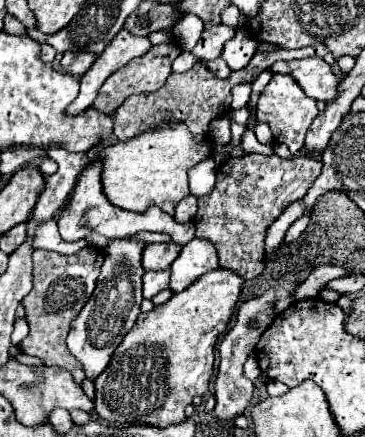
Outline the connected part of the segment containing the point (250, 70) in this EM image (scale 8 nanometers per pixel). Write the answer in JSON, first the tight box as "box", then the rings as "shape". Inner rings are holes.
{"box":[112,44,346,140],"shape":[[[314,44],[314,46],[306,46],[300,50],[268,50],[268,52],[258,52],[252,62],[240,70],[240,72],[232,72],[230,78],[220,80],[216,78],[208,68],[204,68],[200,62],[196,62],[188,72],[184,74],[170,74],[166,84],[152,94],[138,94],[138,96],[130,96],[126,98],[120,108],[112,114],[114,118],[114,136],[118,140],[130,140],[150,128],[160,126],[164,120],[176,120],[176,122],[184,122],[188,126],[188,130],[192,134],[208,134],[208,124],[212,118],[216,116],[224,116],[230,110],[230,102],[232,102],[232,86],[240,84],[240,82],[254,82],[261,72],[268,70],[274,62],[278,60],[294,60],[294,58],[306,58],[306,56],[320,56],[324,58],[332,68],[334,74],[338,78],[344,78],[346,74],[338,68],[336,58],[332,56],[332,52],[328,50],[328,46],[324,44]]]}

